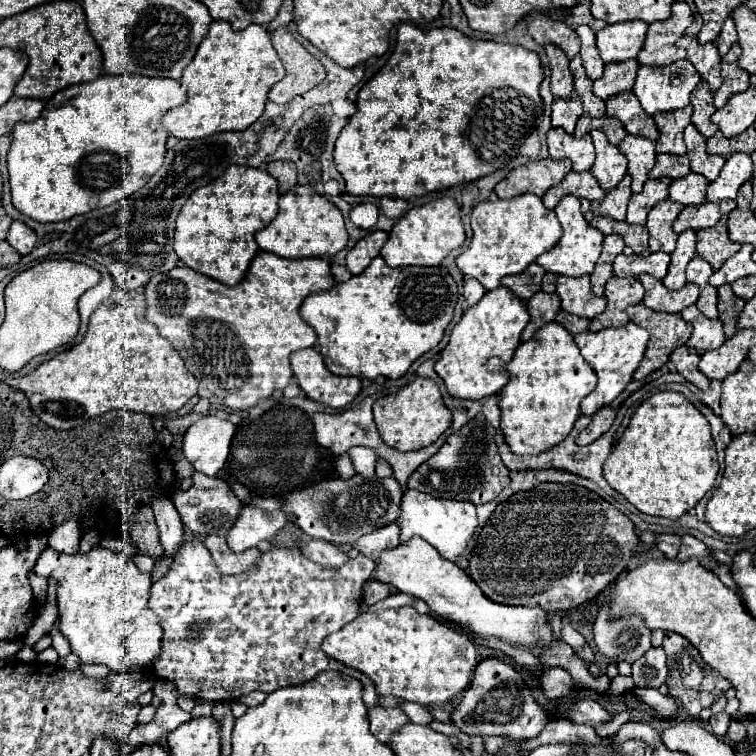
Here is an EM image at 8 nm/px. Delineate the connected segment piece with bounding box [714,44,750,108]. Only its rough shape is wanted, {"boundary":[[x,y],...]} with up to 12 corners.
{"boundary":[[738,44],[722,58],[722,80],[714,106],[722,108],[732,94],[750,86],[750,74],[738,66]]}

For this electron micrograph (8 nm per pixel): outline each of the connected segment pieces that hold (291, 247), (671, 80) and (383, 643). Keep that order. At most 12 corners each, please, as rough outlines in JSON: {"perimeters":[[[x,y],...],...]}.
{"perimeters":[[[312,186],[278,200],[260,250],[334,256],[348,242],[340,210]],[[688,60],[640,66],[634,94],[648,114],[690,104]],[[414,608],[322,642],[378,694],[434,706],[468,688],[472,640]]]}

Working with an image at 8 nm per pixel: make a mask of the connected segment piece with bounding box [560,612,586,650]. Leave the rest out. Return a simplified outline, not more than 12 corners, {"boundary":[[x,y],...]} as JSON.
{"boundary":[[560,612],[564,620],[562,640],[574,650],[586,644],[582,634],[570,626],[566,612]]}

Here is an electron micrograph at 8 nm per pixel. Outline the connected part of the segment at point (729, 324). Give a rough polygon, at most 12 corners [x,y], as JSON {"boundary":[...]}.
{"boundary":[[730,286],[718,288],[720,322],[726,338],[736,334],[744,308]]}

